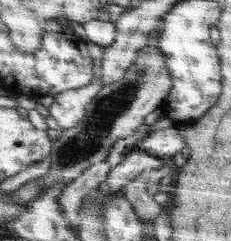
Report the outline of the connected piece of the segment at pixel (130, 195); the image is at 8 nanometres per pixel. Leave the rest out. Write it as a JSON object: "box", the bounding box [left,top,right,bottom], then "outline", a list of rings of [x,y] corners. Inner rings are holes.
{"box":[124,163,177,222],"outline":[[[174,163],[149,170],[143,169],[138,172],[136,179],[124,187],[124,197],[135,209],[136,217],[154,222],[154,219],[160,215],[163,207],[155,201],[153,196],[148,194],[146,187],[149,183],[159,184],[162,177],[166,177],[176,169],[177,165]]]}

